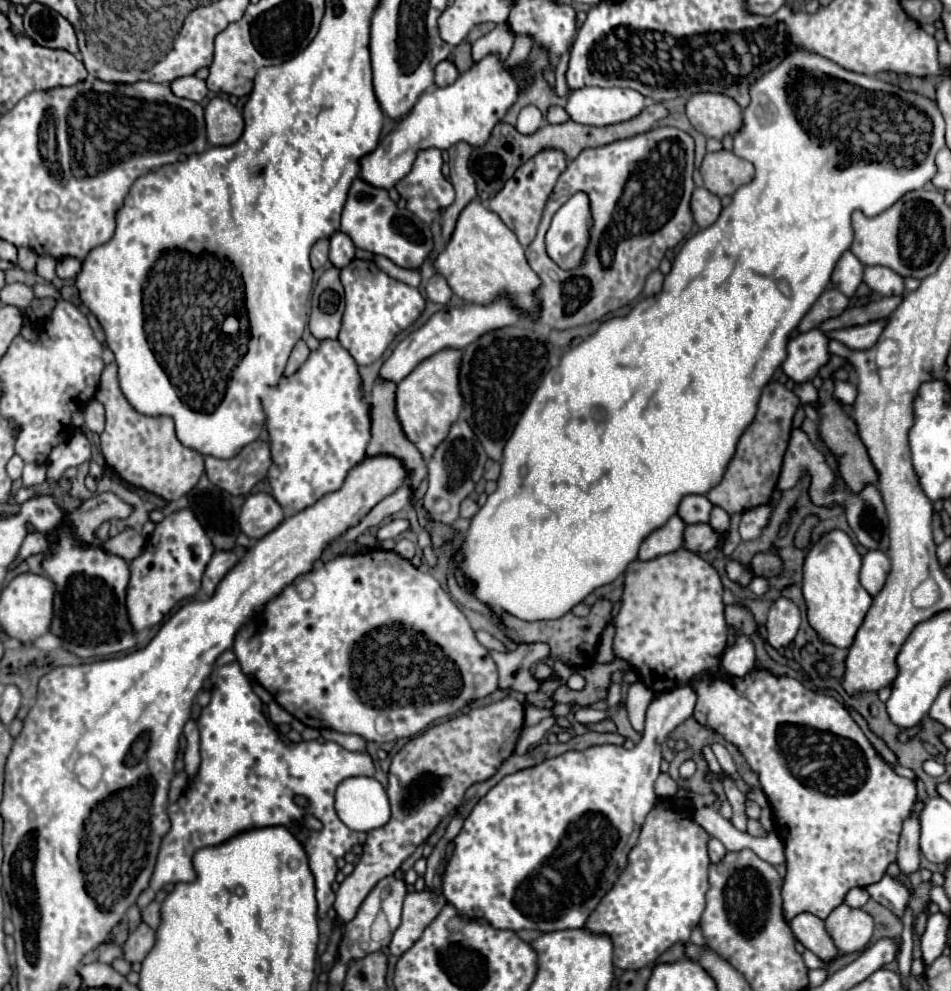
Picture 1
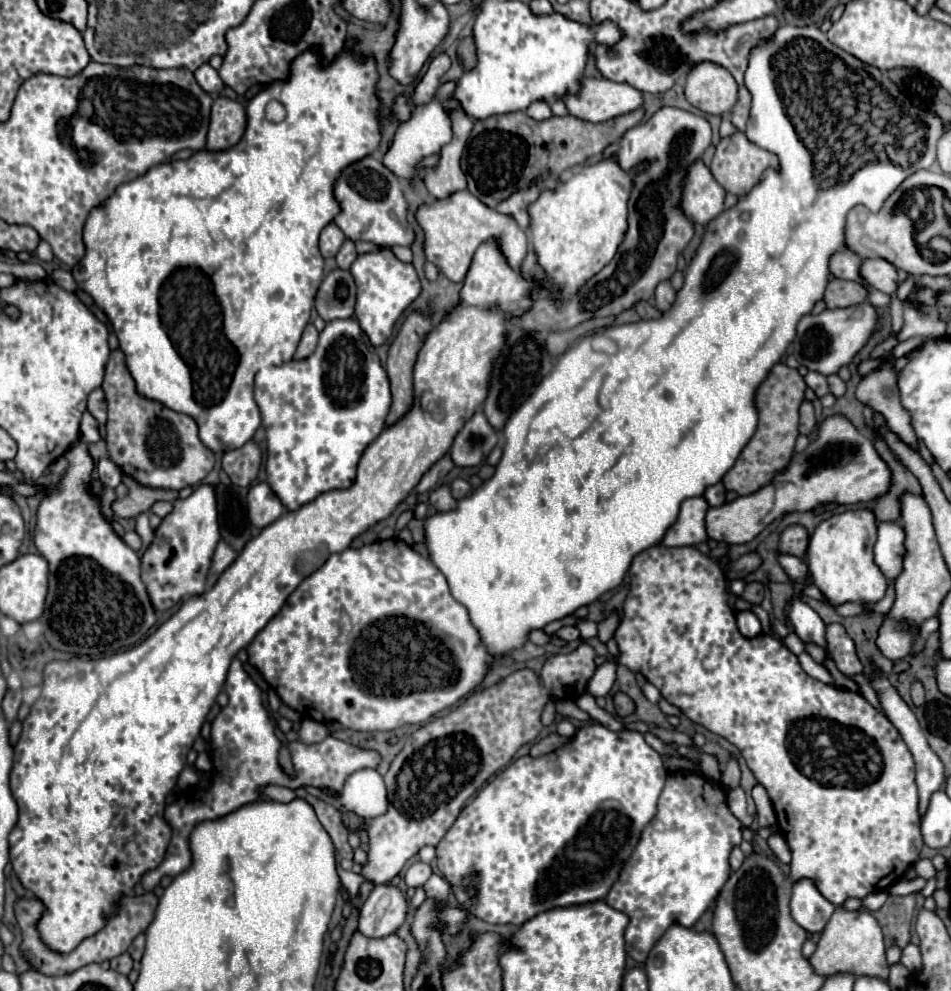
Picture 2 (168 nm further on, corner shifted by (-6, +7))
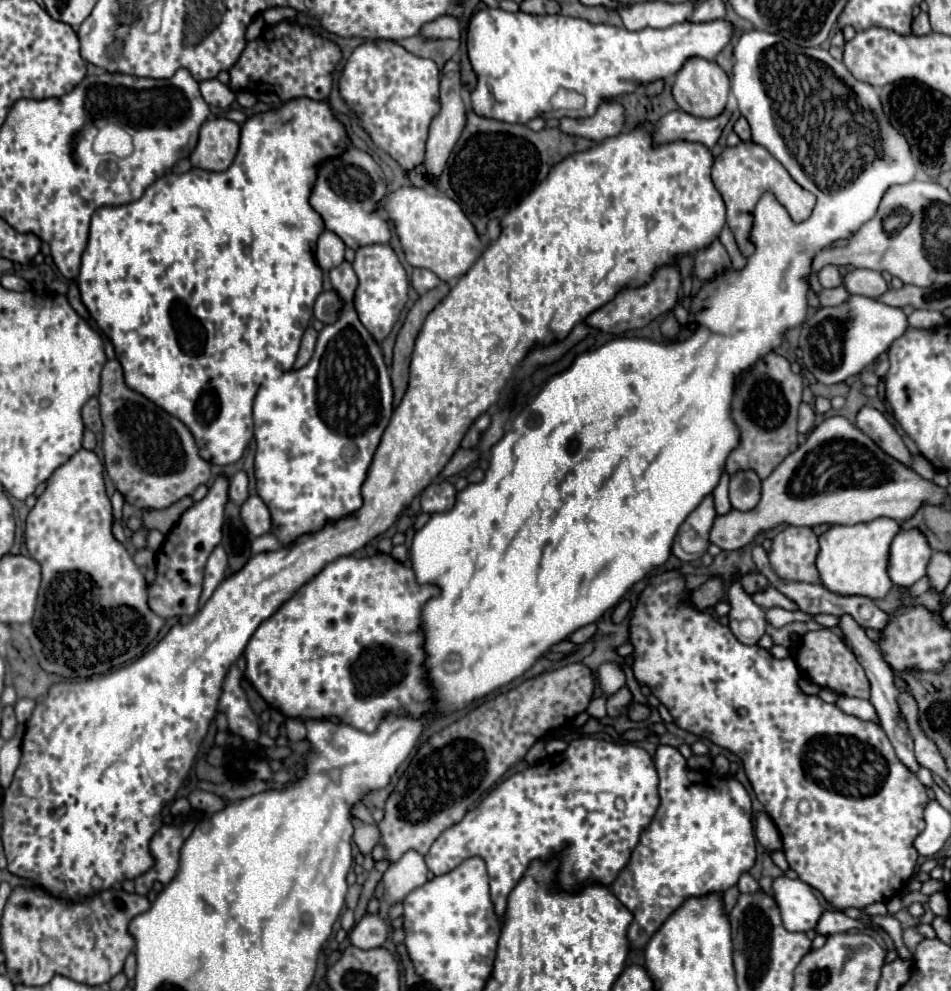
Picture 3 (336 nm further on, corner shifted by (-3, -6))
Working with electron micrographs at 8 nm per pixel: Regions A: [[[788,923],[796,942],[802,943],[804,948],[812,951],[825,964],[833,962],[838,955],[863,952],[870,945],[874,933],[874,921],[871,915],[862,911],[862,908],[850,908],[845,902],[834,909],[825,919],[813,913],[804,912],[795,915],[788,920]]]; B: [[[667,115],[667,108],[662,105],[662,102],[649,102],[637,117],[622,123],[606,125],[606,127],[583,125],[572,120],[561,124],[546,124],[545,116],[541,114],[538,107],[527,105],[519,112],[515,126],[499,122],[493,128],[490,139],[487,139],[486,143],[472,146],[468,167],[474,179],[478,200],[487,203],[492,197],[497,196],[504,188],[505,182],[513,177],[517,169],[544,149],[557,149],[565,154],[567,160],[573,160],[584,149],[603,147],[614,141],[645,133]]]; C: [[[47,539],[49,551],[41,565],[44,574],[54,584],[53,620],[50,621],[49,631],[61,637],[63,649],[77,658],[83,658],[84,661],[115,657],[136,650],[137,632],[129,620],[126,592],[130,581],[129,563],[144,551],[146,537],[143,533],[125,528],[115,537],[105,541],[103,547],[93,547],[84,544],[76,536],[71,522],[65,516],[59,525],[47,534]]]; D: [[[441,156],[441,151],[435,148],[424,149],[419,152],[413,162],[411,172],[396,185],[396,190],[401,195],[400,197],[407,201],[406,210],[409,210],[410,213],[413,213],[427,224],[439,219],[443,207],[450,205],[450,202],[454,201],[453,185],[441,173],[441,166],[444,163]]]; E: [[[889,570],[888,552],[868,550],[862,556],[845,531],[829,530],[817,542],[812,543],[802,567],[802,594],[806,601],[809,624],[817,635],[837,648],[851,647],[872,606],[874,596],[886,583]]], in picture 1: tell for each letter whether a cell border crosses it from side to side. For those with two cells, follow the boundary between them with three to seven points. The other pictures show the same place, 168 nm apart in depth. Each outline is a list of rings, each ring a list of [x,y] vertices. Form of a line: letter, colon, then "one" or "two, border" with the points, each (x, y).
A: two, border (824, 919), (824, 929), (839, 954)
B: two, border (545, 123), (528, 134), (524, 134), (514, 127)
C: two, border (103, 548), (118, 554), (128, 563)
D: one
E: two, border (862, 556), (859, 581), (873, 596)

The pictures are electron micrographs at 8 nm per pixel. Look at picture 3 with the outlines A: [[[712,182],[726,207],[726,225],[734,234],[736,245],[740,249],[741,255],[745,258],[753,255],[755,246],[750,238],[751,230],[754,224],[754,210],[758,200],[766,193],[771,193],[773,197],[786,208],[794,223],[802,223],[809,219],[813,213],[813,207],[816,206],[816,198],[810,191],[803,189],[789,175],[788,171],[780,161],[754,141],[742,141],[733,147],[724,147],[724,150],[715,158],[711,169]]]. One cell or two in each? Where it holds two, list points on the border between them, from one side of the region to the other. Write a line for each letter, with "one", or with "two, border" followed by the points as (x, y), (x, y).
A: one

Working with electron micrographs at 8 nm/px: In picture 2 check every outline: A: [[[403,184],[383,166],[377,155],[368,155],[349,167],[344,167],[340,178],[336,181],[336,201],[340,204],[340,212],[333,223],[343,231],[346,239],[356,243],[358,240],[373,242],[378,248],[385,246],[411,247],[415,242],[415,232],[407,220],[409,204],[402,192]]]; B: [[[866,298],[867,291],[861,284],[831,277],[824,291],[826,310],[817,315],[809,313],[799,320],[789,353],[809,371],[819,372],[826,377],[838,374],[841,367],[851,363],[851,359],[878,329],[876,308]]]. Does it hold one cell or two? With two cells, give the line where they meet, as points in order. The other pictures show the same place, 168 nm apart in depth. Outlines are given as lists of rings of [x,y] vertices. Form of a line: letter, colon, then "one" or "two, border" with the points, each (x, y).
A: one
B: two, border (866, 301), (861, 301), (856, 305), (848, 307), (826, 309)

